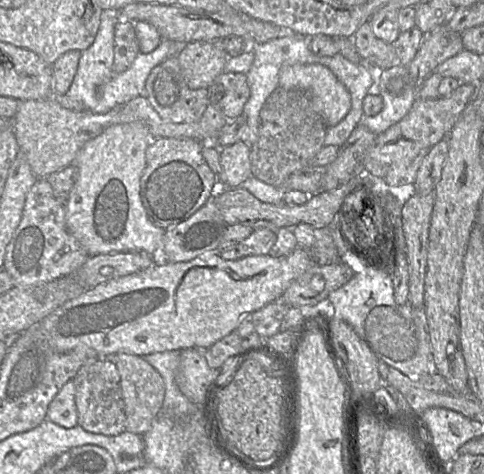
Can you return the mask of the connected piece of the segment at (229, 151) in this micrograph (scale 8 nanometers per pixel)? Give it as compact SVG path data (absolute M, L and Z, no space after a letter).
M239 140L231 145L219 148L222 172L219 188L236 188L250 175L250 146Z

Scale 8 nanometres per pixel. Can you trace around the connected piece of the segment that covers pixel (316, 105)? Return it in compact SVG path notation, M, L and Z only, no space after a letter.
M320 64L282 66L279 87L307 92L313 109L323 118L327 127L339 123L351 107L346 87L330 69Z

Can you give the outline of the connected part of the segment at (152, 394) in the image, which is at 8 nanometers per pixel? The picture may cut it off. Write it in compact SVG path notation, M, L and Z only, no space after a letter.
M118 353L107 357L114 362L121 378L122 395L125 403L125 431L143 436L151 428L153 420L163 404L165 383L162 376L142 356Z

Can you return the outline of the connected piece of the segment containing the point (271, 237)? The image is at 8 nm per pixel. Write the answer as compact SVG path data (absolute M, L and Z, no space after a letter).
M268 228L254 229L250 236L219 255L223 260L230 261L247 256L269 255L277 238L276 231Z

